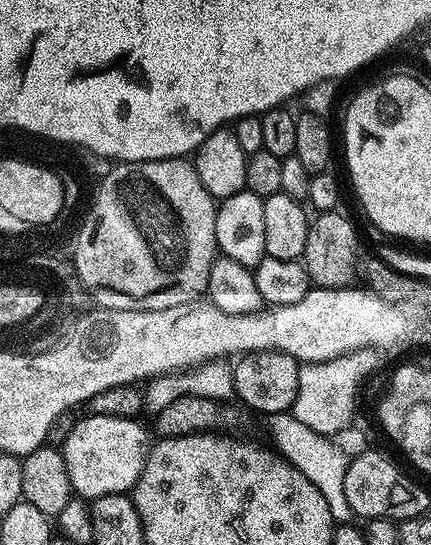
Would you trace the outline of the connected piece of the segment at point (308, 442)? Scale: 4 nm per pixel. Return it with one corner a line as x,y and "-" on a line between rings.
290,411
269,414
265,421
266,429
270,432
269,444
293,469
300,471
300,475
304,475
308,483
315,485
320,495
324,495
324,499
328,502
328,511
332,511
335,522
349,522
352,514
348,507
348,499
344,495
344,471
348,457
342,453
337,442
322,433
312,431
312,427
300,423
300,419
296,419

